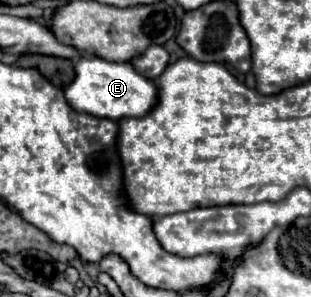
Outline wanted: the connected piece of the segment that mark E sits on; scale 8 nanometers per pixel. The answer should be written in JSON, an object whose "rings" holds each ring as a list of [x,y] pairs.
{"rings":[[[80,58],[74,64],[76,78],[64,90],[68,104],[78,112],[88,112],[98,118],[122,120],[122,118],[142,118],[158,104],[158,86],[152,78],[142,76],[130,62],[106,62],[100,58]]]}

